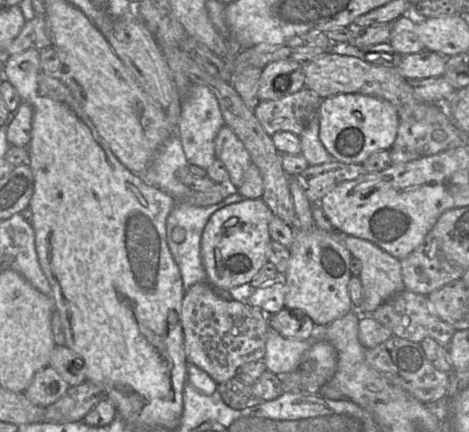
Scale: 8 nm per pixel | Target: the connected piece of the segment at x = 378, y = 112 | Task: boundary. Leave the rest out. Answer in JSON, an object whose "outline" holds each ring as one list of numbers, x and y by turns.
{"outline":[[359,93,324,98,319,107,319,139,332,158,342,163,362,164,372,153,389,150,398,131,395,107,383,98]]}

